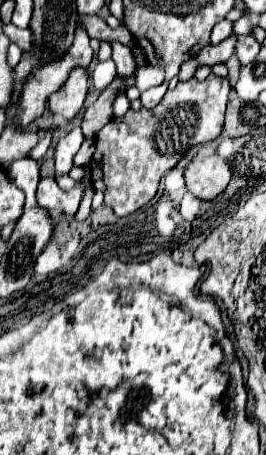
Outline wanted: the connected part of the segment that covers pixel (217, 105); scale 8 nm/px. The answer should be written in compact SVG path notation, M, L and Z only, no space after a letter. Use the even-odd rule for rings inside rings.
M213 73L205 81L197 81L195 77L191 77L189 81L179 81L173 91L167 91L155 109L141 109L141 111L129 109L125 117L113 117L111 123L107 123L95 135L95 155L91 161L93 185L95 189L105 191L105 203L113 207L115 215L125 217L149 203L155 197L159 181L165 171L175 167L177 161L193 145L209 143L221 135L229 91L231 91L229 77L217 77Z

